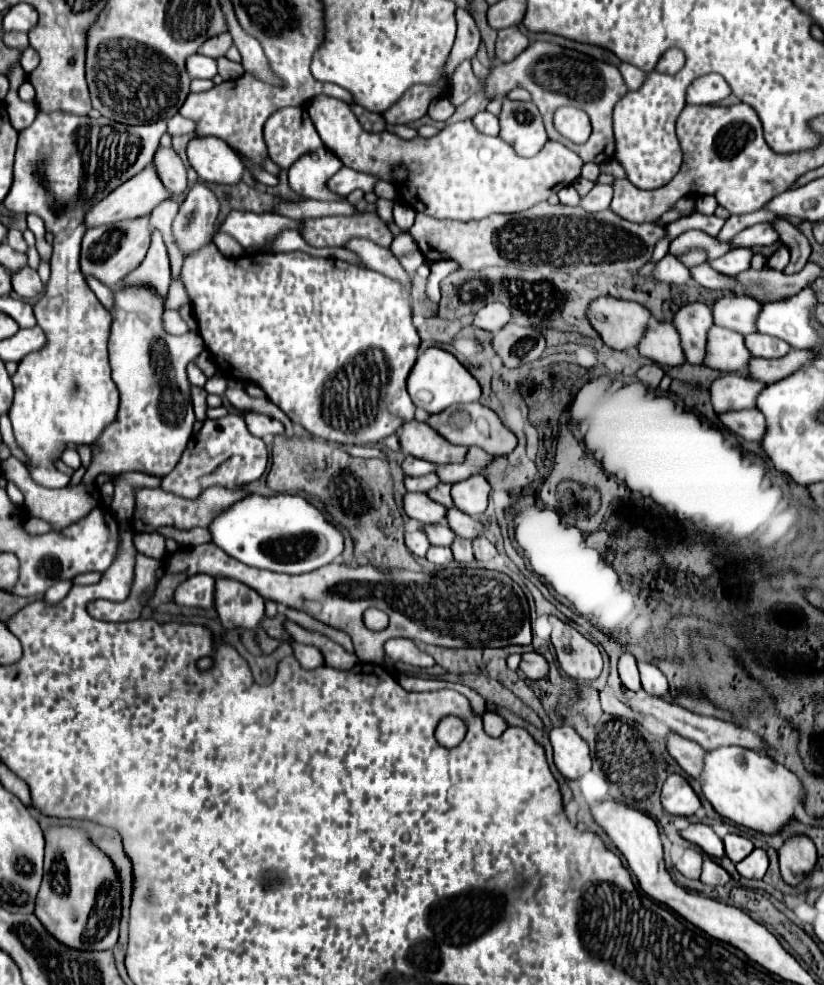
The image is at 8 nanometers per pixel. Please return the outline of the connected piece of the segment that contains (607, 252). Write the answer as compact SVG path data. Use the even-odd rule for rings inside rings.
M541 202L519 214L493 214L477 222L435 220L419 212L409 234L427 260L437 262L451 258L467 270L481 270L485 266L535 270L543 264L557 268L595 264L607 270L635 274L651 260L657 240L665 238L665 228L659 224L633 224L611 210L589 214L581 206L551 206L549 202Z

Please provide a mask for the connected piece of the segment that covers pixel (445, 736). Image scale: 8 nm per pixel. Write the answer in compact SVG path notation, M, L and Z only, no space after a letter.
M453 716L443 718L441 724L436 728L435 737L441 746L453 748L465 738L465 724Z

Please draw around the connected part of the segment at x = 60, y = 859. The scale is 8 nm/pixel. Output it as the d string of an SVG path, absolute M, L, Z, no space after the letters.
M53 828L45 834L45 876L35 902L35 916L43 922L45 930L49 930L61 944L73 950L89 950L101 952L111 950L117 944L119 936L119 918L121 918L121 888L117 874L109 862L109 858L99 852L83 830L79 828Z

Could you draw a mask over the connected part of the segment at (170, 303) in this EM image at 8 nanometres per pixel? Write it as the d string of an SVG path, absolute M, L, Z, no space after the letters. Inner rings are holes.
M177 276L177 278L171 282L171 286L169 286L169 292L167 292L167 296L165 296L163 308L165 308L165 310L177 310L181 304L187 304L187 302L189 302L187 292L185 292L185 288L183 288L183 284L181 284L181 278Z

